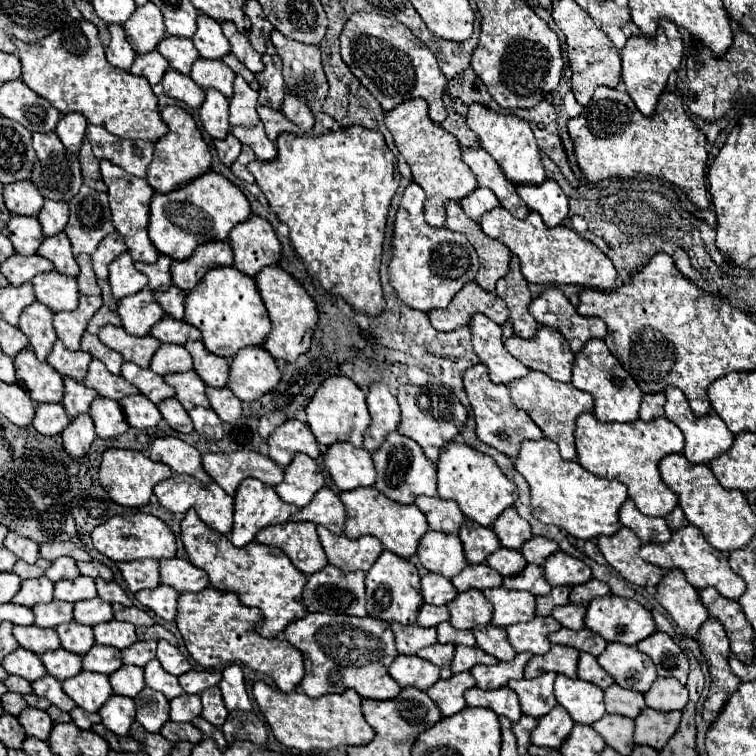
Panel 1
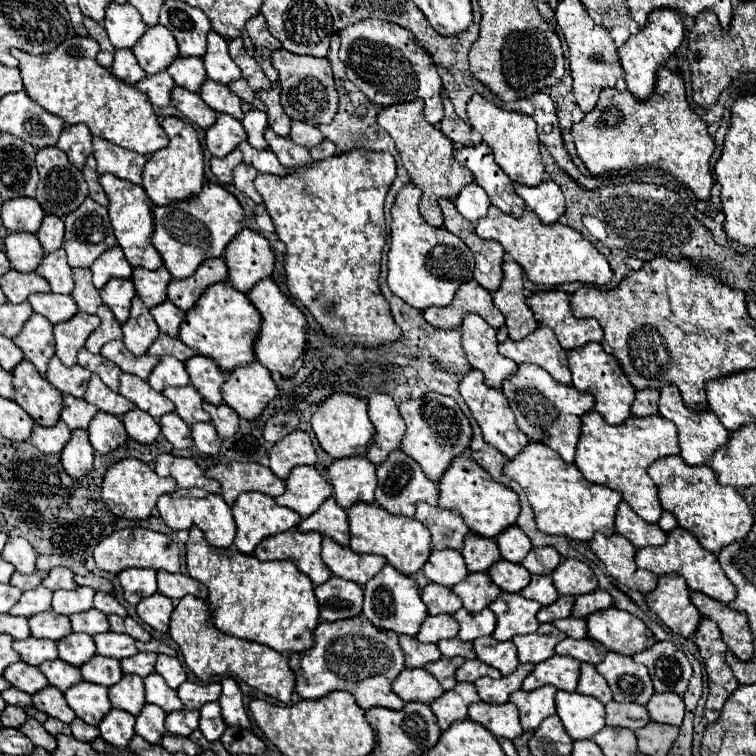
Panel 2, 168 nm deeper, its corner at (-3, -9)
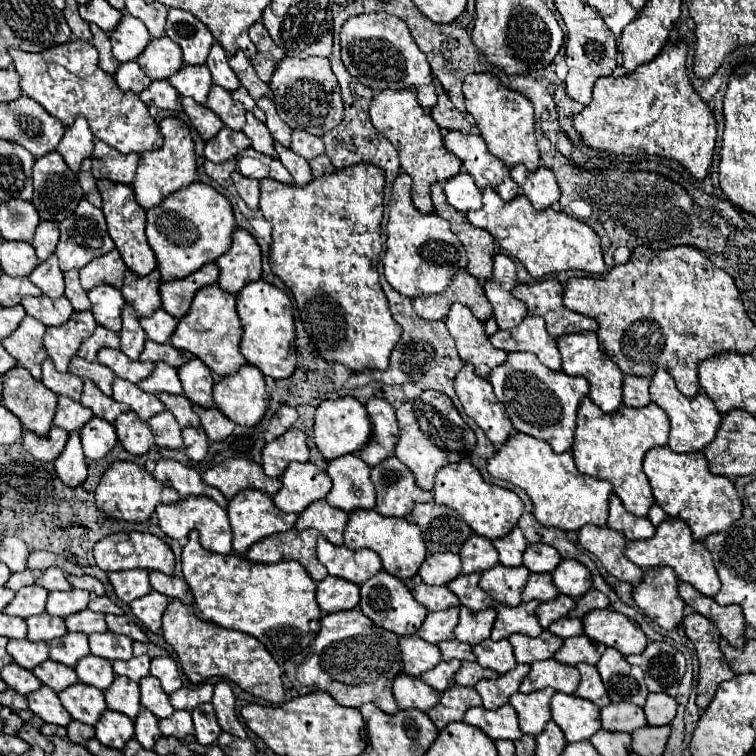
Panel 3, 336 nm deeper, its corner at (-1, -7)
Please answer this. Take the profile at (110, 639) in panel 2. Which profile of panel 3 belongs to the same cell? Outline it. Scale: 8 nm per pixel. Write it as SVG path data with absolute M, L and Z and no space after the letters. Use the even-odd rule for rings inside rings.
M103 632L103 634L91 634L89 636L89 646L93 656L101 656L107 660L129 660L133 656L131 650L133 640L121 634L113 632Z

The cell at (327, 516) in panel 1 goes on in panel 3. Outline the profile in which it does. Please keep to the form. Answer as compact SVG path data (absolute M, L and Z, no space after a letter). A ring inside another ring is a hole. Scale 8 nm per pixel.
M317 500L311 506L305 508L305 512L299 516L295 528L297 530L307 530L307 528L315 528L319 530L329 542L341 546L343 544L343 532L347 526L349 514L339 510L339 508L331 508L325 500Z

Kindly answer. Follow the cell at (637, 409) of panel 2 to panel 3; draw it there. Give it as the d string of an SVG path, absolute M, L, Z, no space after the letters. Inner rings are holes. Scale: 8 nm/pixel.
M623 378L623 404L629 408L643 408L651 402L649 378Z

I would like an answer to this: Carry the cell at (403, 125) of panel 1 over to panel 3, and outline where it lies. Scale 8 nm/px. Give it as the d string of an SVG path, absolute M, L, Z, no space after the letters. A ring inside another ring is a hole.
M413 88L395 92L395 90L383 90L373 96L369 106L369 116L373 126L393 142L393 146L399 152L401 170L407 172L413 178L413 190L411 198L419 212L433 214L435 208L431 204L429 188L435 182L447 182L447 178L453 178L461 172L461 160L455 154L449 154L443 146L443 134L441 128L435 124L429 112L425 112L419 102Z

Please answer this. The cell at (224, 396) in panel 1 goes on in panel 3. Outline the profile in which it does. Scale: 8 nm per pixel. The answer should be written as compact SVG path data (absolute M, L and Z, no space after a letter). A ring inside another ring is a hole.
M195 406L195 410L197 410L199 418L201 418L201 428L207 432L209 440L213 440L213 442L225 440L233 432L235 424L229 418L225 418L225 414L219 408Z

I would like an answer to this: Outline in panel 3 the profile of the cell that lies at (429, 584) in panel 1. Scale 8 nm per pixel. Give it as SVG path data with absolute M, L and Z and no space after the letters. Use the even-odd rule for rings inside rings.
M419 584L413 588L413 596L423 606L427 606L429 612L439 612L439 610L447 610L451 606L459 606L459 598L447 586Z

